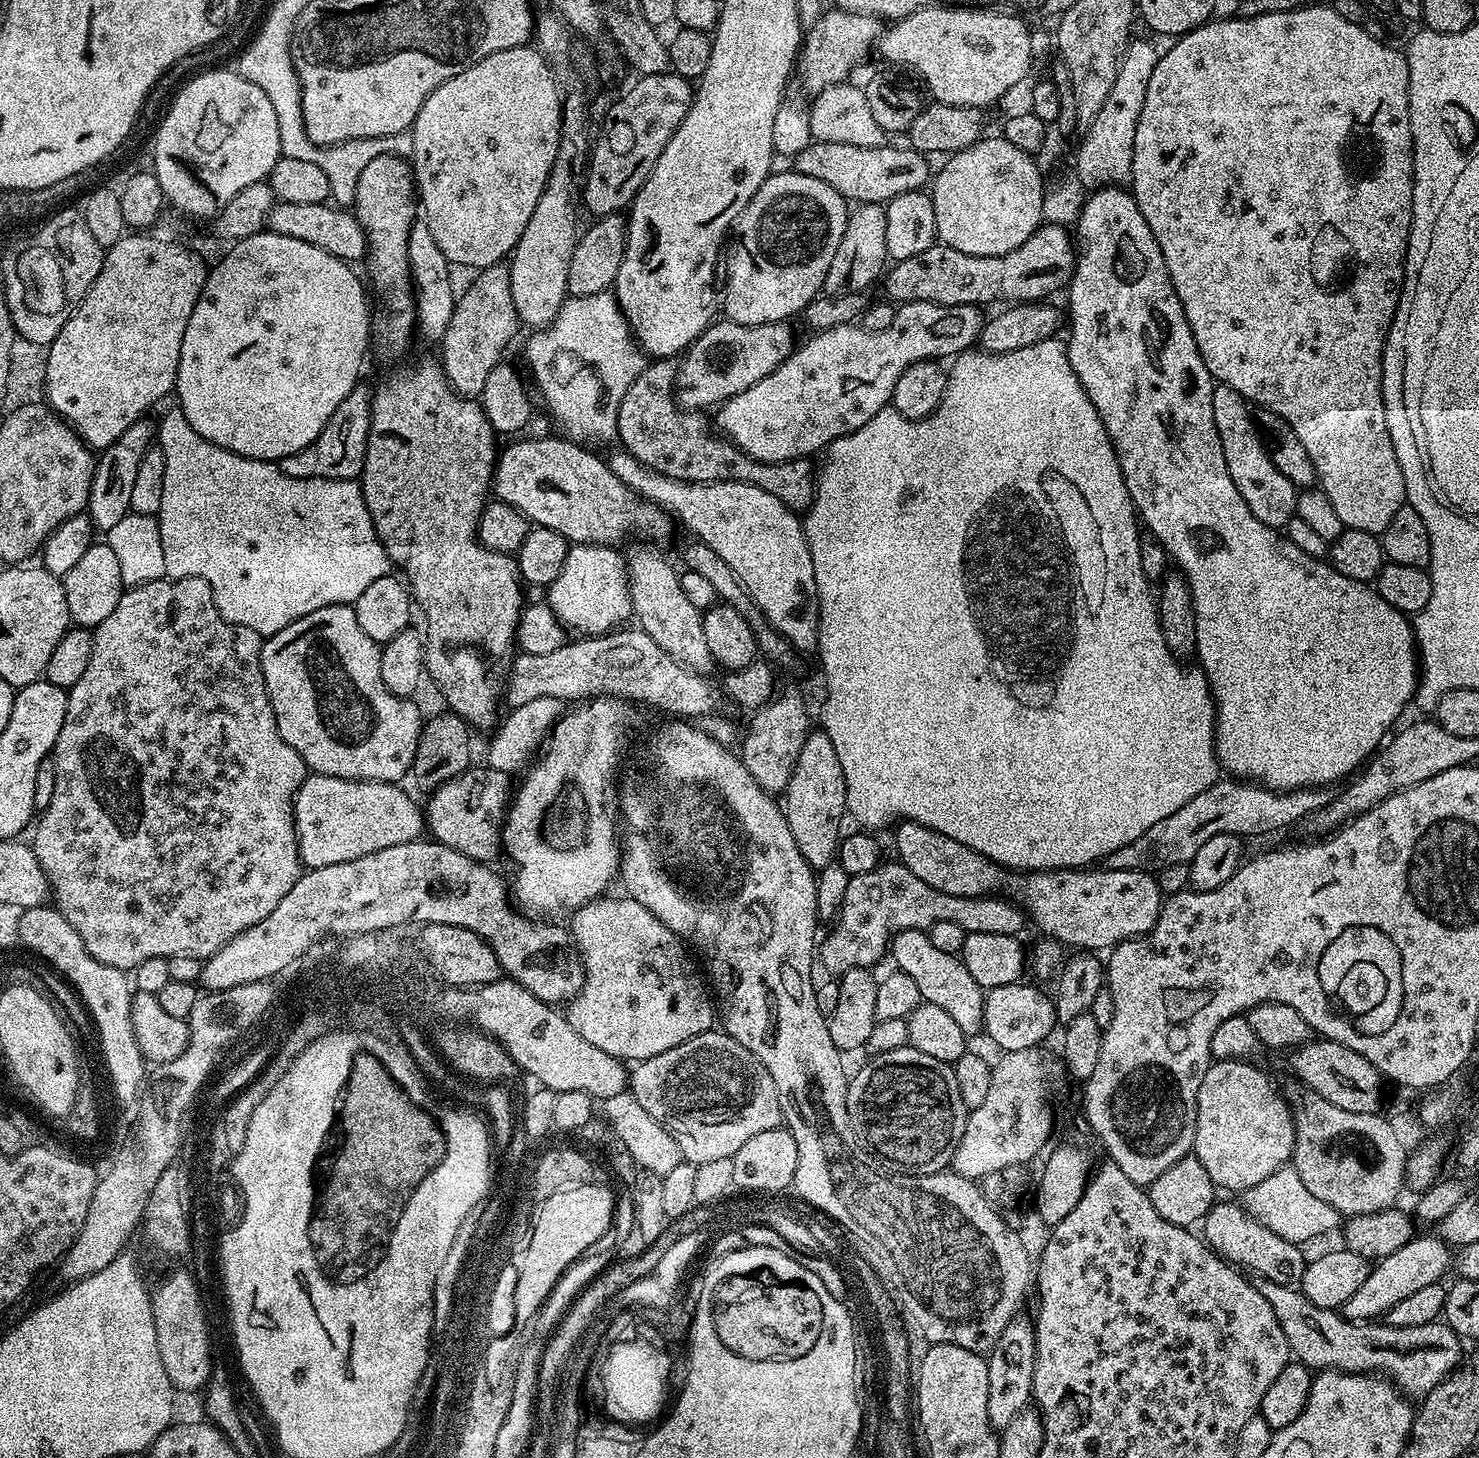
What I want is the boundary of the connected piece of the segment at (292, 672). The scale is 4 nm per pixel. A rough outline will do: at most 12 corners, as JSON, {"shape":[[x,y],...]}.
{"shape":[[351,604],[267,637],[278,735],[318,776],[400,782],[422,727]]}

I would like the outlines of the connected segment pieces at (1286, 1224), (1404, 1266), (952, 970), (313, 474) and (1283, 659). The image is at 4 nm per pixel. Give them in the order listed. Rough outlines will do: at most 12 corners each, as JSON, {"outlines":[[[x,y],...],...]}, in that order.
{"outlines":[[[1279,1168],[1243,1193],[1248,1215],[1291,1244],[1338,1228],[1334,1206]],[[1435,1234],[1413,1236],[1371,1265],[1344,1319],[1372,1322],[1441,1283],[1454,1256]],[[927,931],[892,937],[895,967],[965,1036],[983,1029],[985,989]],[[357,386],[298,454],[290,478],[354,480],[364,469],[372,392]],[[1131,191],[1074,225],[1070,366],[1194,598],[1216,758],[1332,786],[1413,621],[1258,522]]]}

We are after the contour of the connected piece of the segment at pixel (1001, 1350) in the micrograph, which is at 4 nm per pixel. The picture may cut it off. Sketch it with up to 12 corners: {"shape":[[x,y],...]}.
{"shape":[[1012,1317],[988,1361],[986,1414],[1003,1430],[1032,1400],[1036,1330]]}

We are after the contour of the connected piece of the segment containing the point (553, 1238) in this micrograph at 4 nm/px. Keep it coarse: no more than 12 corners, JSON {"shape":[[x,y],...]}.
{"shape":[[558,1190],[517,1251],[515,1323],[537,1319],[558,1278],[604,1236],[614,1196]]}

